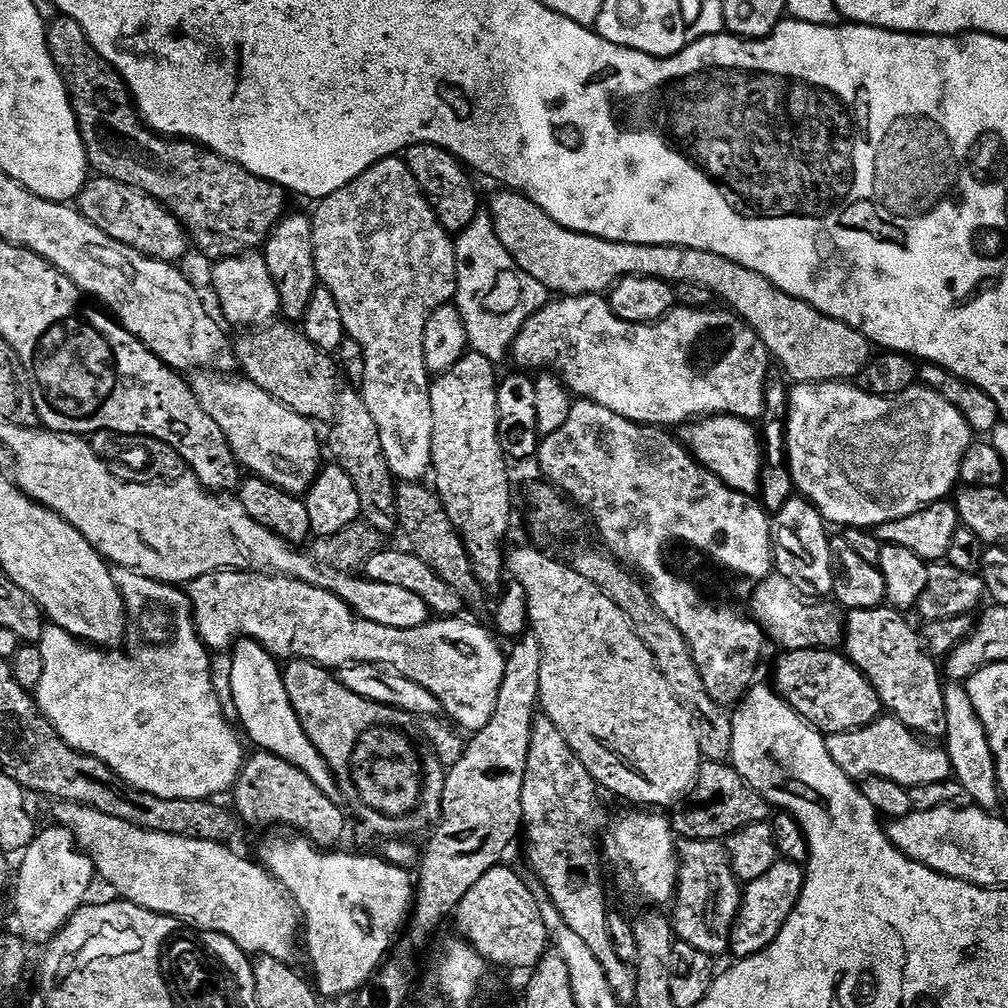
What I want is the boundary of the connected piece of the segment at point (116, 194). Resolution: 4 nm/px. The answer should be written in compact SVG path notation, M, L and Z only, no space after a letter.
M105 176L89 179L78 197L78 211L87 218L102 234L114 242L122 242L143 256L153 256L165 260L167 264L180 262L190 252L190 241L184 227L176 218L152 196L147 196L137 188L111 180Z

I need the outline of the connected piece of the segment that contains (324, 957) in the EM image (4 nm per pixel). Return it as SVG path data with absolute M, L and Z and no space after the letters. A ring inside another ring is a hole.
M272 834L269 840L264 840L260 844L260 856L258 860L263 867L271 872L272 877L280 883L280 887L288 893L293 904L296 905L302 920L302 944L308 947L308 956L312 959L312 972L316 975L314 979L314 988L321 997L326 996L348 996L359 993L371 981L372 977L380 971L384 962L388 959L397 943L398 937L405 931L406 925L410 919L412 905L414 903L414 880L408 877L409 873L405 869L389 864L387 860L376 856L351 856L348 852L341 850L325 850L317 848L309 840L304 839L299 834Z

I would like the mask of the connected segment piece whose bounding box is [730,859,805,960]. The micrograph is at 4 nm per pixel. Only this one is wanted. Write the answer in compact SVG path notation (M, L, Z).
M777 859L776 864L770 866L770 870L766 870L766 874L762 874L762 878L747 881L740 898L740 909L732 927L730 952L731 955L734 954L733 957L736 960L745 960L762 950L766 950L770 946L770 942L774 942L774 938L778 938L782 926L786 926L790 914L796 909L796 903L804 889L804 874L805 869L801 865L790 862L789 860Z

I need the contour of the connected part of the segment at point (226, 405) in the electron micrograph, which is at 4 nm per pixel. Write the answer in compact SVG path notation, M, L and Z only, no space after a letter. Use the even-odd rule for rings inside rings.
M203 370L195 373L196 377L191 377L192 393L198 398L202 410L218 422L218 430L226 434L226 442L230 450L235 454L236 461L240 463L241 469L250 471L259 479L270 482L282 490L286 490L292 496L303 497L311 488L319 474L322 461L320 461L320 452L322 456L322 440L316 437L317 425L311 420L307 420L302 414L294 414L282 402L270 398L266 390L254 386L248 379L232 380L236 378L225 378L223 375L215 372L205 372Z

